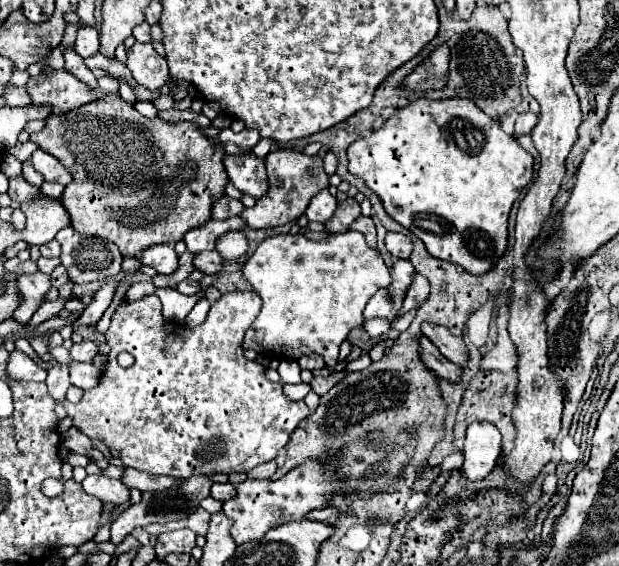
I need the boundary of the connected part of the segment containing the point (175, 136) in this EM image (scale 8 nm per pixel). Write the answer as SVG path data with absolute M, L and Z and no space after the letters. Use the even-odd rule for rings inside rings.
M110 93L106 95L104 99L100 101L92 101L92 103L86 103L78 109L72 109L70 113L66 115L60 115L60 117L54 117L50 115L46 119L46 127L40 131L40 133L34 133L30 135L30 141L34 141L42 151L48 151L50 155L54 155L70 173L72 173L72 181L66 185L60 201L64 203L66 211L70 213L70 219L72 219L72 225L78 233L88 233L88 235L98 235L98 237L104 237L108 241L112 241L122 255L140 255L140 251L148 249L150 245L156 245L156 243L176 243L184 237L184 233L188 229L194 229L194 227L200 227L204 225L208 219L210 219L210 207L212 207L212 197L220 197L224 195L224 187L228 183L228 175L224 171L224 165L222 165L222 157L224 157L224 151L220 147L216 147L208 137L204 137L200 131L198 131L198 125L194 123L178 123L178 125L166 125L166 121L160 121L158 117L156 119L148 119L148 117L142 117L134 105L126 103L124 99L120 99L118 95Z

